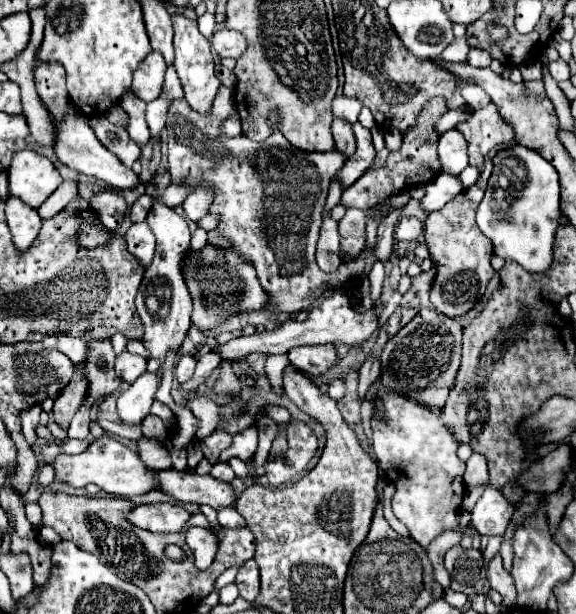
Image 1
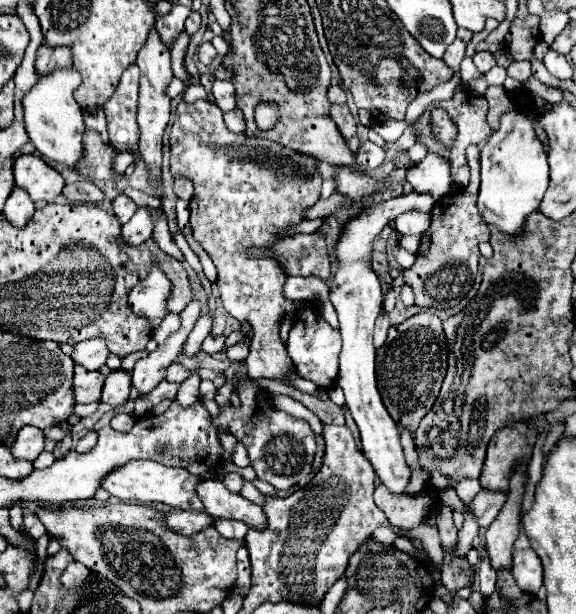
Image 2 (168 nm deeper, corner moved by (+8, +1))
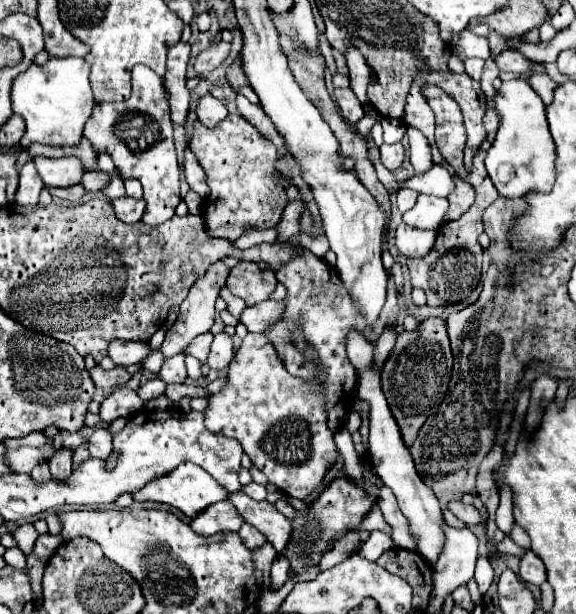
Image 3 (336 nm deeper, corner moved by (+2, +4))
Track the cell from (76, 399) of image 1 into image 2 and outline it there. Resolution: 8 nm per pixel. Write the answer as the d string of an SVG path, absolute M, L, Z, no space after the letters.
M80 364L74 370L74 396L78 404L90 404L90 402L98 402L100 394L102 394L102 384L104 384L106 376L102 376L98 370L90 372L86 368L82 368Z

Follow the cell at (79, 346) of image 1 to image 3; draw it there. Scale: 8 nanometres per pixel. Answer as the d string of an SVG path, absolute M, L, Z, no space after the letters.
M114 339L114 341L108 343L108 357L116 365L140 363L148 353L150 353L148 345L140 345L140 343L132 343L132 341L122 341L122 339Z

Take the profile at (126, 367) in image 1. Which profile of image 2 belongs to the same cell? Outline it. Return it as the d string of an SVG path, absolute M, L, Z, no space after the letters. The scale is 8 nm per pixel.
M114 370L108 374L100 402L110 406L122 406L128 402L130 394L130 374L126 370Z

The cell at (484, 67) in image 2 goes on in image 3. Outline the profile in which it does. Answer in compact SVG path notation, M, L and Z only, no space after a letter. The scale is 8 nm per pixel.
M502 51L502 53L498 53L498 55L492 55L492 59L494 59L494 63L496 63L496 67L500 69L500 71L514 71L514 73L520 73L520 75L524 75L524 73L528 73L528 69L530 69L530 63L528 63L528 59L522 55L522 53L518 53L518 51Z

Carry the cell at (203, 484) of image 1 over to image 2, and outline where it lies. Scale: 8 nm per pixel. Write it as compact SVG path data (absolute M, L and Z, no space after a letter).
M214 480L200 482L198 496L206 512L214 518L240 520L256 530L262 530L268 524L262 506L256 506L250 500L246 500L244 496L230 492L222 482L214 482Z

